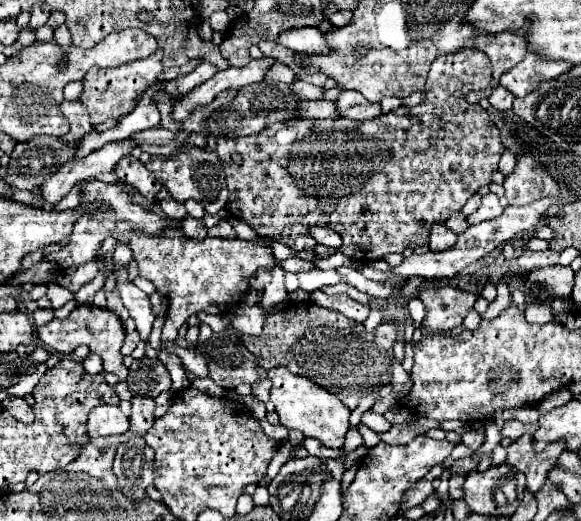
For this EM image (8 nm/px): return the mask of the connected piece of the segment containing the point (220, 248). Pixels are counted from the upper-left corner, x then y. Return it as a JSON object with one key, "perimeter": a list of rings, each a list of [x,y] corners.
{"perimeter":[[[168,230],[164,236],[132,234],[128,242],[132,256],[140,266],[140,276],[152,280],[156,290],[170,302],[164,328],[180,328],[190,314],[200,310],[206,314],[224,314],[236,308],[240,294],[248,290],[254,272],[260,266],[272,268],[272,252],[244,240],[208,236],[204,242],[192,242],[184,238],[180,230]]]}

